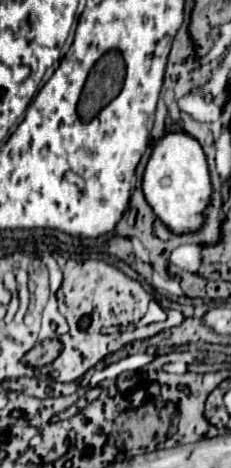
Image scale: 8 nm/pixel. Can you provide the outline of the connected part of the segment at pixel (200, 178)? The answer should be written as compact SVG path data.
M166 132L154 146L144 170L144 196L156 216L176 234L192 232L202 226L202 212L210 200L212 184L206 156L188 132Z

